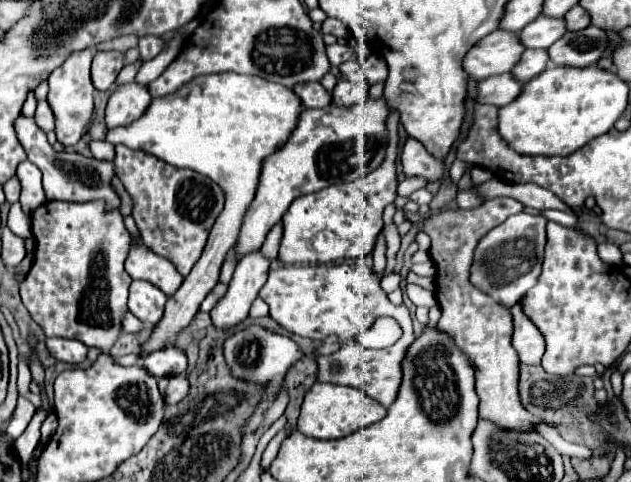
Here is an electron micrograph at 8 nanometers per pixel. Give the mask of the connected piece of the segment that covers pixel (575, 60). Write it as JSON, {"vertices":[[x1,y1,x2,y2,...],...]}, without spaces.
{"vertices":[[589,24,579,32,565,32,553,46,549,46,549,60,557,66,589,66,595,64,609,44,607,34]]}

